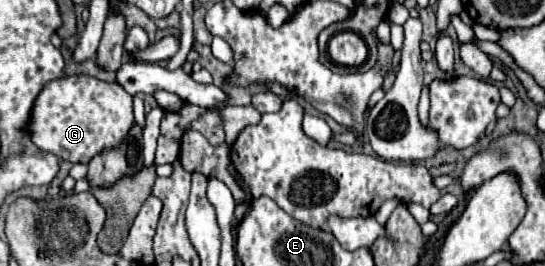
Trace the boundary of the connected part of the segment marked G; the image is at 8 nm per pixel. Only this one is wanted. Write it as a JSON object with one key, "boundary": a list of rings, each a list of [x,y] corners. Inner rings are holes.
{"boundary":[[[65,76],[45,84],[39,92],[25,132],[43,152],[51,152],[71,164],[89,164],[103,150],[119,148],[133,124],[133,96],[117,82],[103,82],[91,76]]]}

